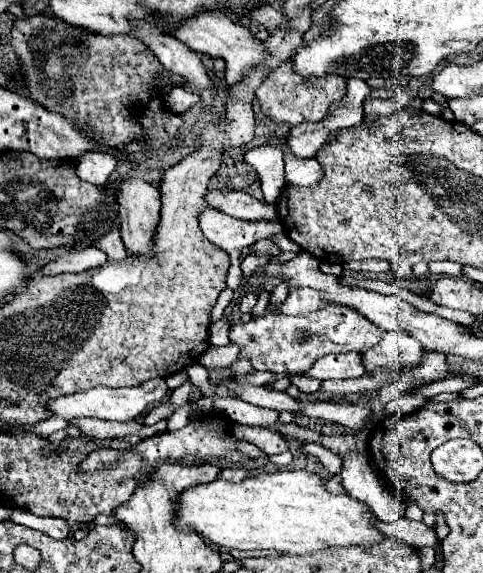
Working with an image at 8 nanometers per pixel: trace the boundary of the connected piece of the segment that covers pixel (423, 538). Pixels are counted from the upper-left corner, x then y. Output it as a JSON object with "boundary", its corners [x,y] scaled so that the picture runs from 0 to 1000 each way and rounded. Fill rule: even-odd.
{"boundary":[[[772,906],[772,920],[793,930],[797,937],[826,937],[843,944],[851,955],[872,958],[872,955],[909,955],[913,944],[905,941],[901,927],[876,913],[859,909],[826,909],[826,913],[793,913],[785,906]]]}

